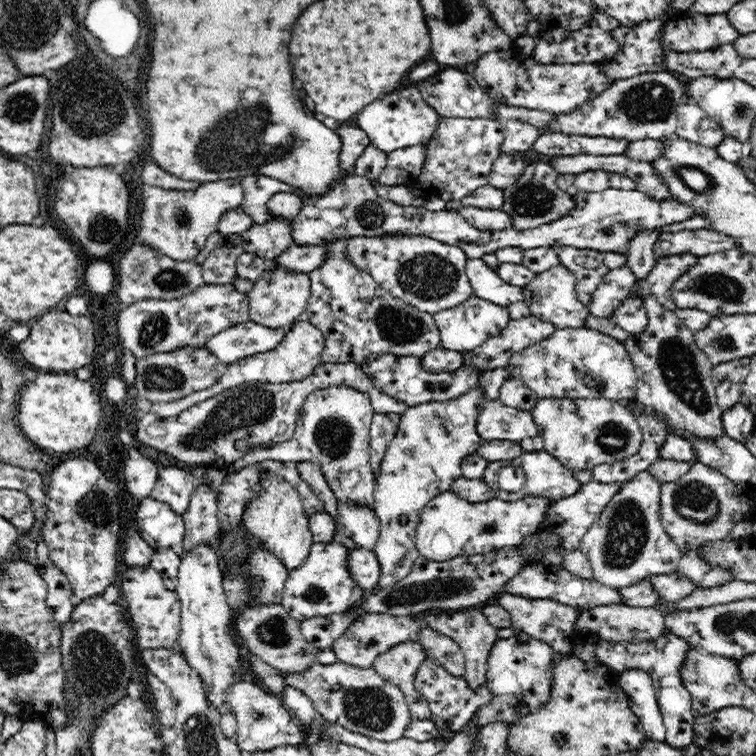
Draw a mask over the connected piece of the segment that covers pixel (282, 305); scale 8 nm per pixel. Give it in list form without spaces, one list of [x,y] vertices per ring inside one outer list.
[[[267,260],[262,278],[254,282],[252,290],[248,293],[250,321],[270,329],[289,330],[303,317],[310,293],[311,282],[306,273],[289,272],[288,268],[281,268],[277,260]]]

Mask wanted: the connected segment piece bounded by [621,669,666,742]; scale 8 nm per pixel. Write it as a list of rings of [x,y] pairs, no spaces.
[[[639,669],[625,671],[621,674],[621,686],[630,698],[630,709],[641,722],[647,740],[664,741],[666,727],[650,676]]]

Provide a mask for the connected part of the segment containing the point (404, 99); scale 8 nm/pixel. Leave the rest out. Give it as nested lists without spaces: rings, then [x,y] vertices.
[[[416,87],[396,88],[357,113],[356,126],[368,135],[370,145],[390,153],[407,146],[425,145],[436,134],[441,118]]]

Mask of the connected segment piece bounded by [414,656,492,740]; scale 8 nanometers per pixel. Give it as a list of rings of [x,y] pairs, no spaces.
[[[427,656],[416,672],[414,685],[429,703],[431,720],[438,725],[438,732],[442,740],[451,739],[460,728],[469,724],[478,709],[488,705],[492,700],[491,691],[486,688],[486,685],[480,686],[478,690],[472,690],[468,686],[468,681],[464,681],[462,677],[450,675],[448,671],[436,665]]]

